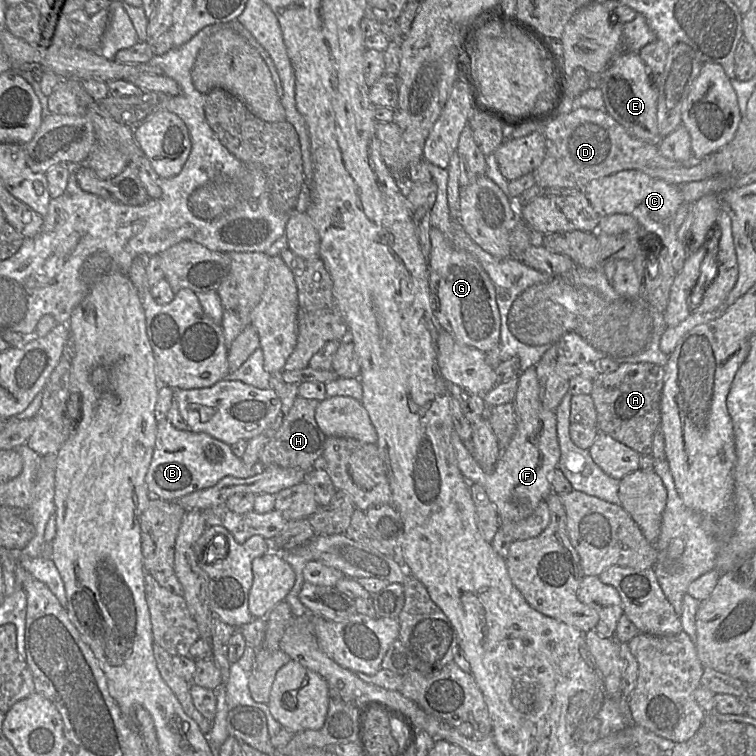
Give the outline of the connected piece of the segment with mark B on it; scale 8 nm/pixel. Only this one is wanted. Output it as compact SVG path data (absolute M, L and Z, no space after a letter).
M165 419L157 425L155 447L145 481L153 497L177 501L185 495L215 485L224 477L251 477L262 472L265 467L259 461L248 466L233 454L230 445L207 433L179 430Z

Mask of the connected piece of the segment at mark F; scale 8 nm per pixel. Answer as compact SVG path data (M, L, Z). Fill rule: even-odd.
M535 366L519 373L518 388L513 400L516 431L491 472L485 472L480 467L455 430L451 434L451 443L459 470L468 482L481 485L495 506L499 517L499 528L491 545L505 560L512 540L505 534L504 524L515 524L527 518L538 504L546 499L552 492L550 475L558 467L560 459L556 412L542 405L539 391Z

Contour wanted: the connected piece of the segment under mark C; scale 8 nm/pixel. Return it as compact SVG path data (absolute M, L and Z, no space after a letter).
M623 170L614 174L592 180L583 189L596 213L600 216L628 214L633 216L651 234L655 246L662 250L667 248L671 263L676 273L684 266L686 250L683 242L677 237L678 229L674 225L677 209L685 203L677 185L653 178L641 171Z

